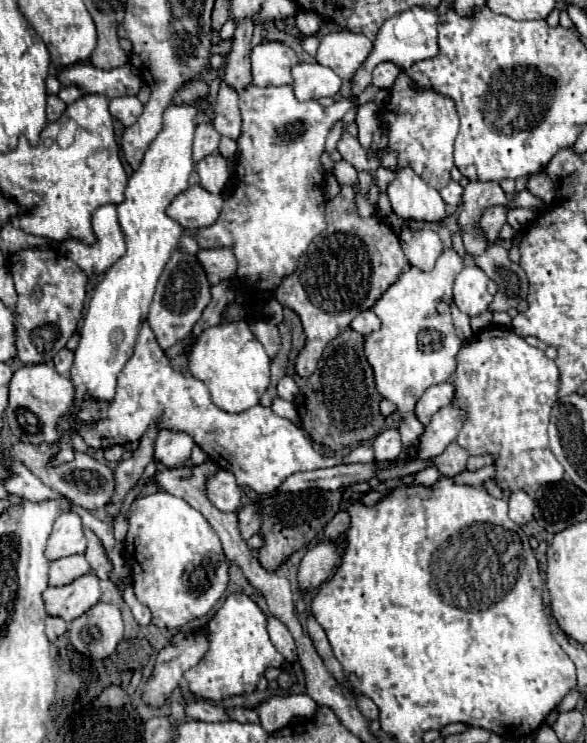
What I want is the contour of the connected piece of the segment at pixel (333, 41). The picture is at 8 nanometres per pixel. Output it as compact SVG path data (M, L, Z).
M343 29L321 37L315 59L317 63L331 67L341 79L351 79L355 69L361 67L369 55L371 47L373 43L365 35Z

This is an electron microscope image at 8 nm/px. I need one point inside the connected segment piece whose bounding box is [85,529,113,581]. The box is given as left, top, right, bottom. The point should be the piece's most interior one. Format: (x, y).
(96, 555)

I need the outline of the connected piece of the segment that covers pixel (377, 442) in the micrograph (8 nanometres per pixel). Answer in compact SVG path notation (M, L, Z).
M384 429L373 442L375 459L379 463L393 461L401 453L401 437L397 429Z

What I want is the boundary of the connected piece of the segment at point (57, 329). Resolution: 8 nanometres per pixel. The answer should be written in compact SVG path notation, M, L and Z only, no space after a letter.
M39 248L15 253L13 257L9 257L7 267L13 275L17 291L17 357L23 363L47 363L65 347L65 343L77 329L87 293L87 275L77 267L77 263L59 255L57 251Z

